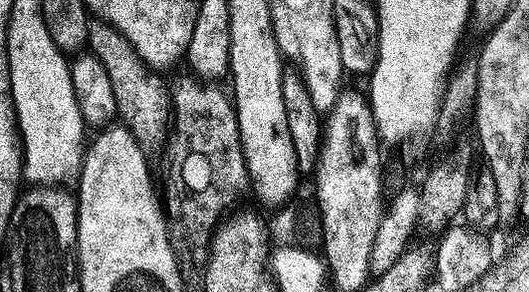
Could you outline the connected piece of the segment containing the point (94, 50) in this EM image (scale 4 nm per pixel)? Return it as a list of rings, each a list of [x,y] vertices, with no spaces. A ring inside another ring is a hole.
[[[94,17],[89,20],[87,25],[85,46],[88,48],[89,54],[100,57],[104,70],[112,81],[112,97],[116,97],[117,118],[130,128],[133,135],[138,138],[139,143],[143,145],[161,144],[165,138],[168,123],[168,99],[164,94],[164,83],[162,87],[161,81],[154,76],[157,74],[142,60],[140,53],[136,53],[132,41],[128,41],[128,37],[124,37],[124,33],[120,33],[120,29],[116,29],[111,23],[105,23],[103,19]]]

